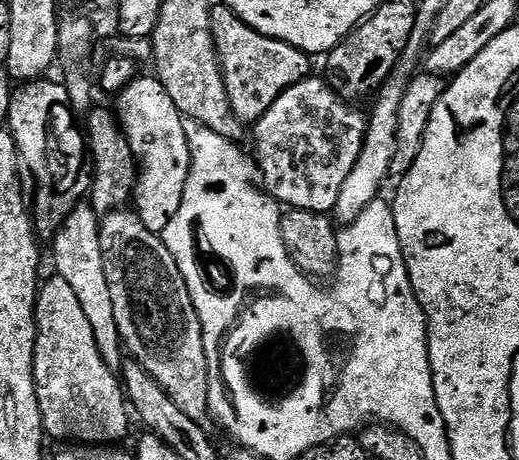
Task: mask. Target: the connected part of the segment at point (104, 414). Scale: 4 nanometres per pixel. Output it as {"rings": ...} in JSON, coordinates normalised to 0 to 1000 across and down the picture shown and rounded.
{"rings":[[[114,600],[87,602],[69,641],[69,763],[62,798],[69,828],[73,887],[85,915],[85,941],[94,954],[116,952],[123,965],[231,965],[247,943],[250,885],[239,863],[233,824],[197,783],[181,713],[158,678],[150,641]]]}

